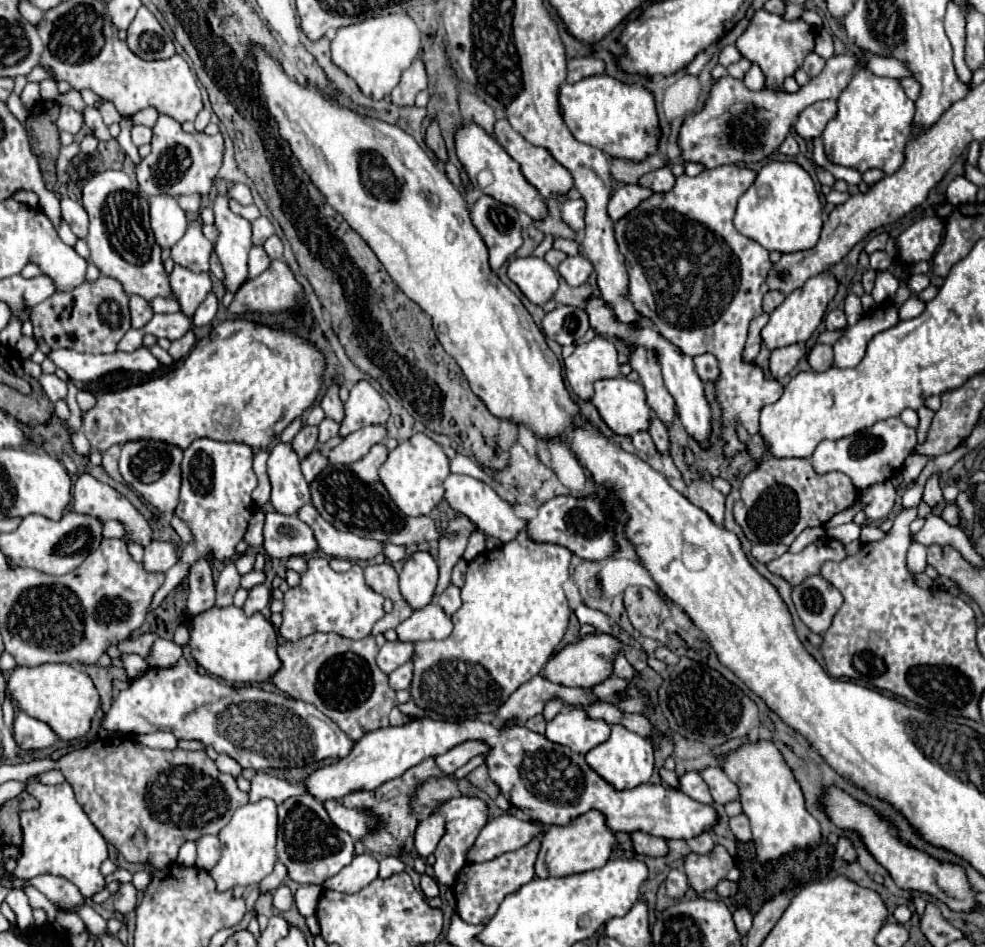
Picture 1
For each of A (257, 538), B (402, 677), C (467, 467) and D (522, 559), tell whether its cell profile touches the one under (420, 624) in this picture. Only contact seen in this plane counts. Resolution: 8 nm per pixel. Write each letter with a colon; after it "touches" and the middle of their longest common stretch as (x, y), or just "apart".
A: apart
B: apart
C: apart
D: touches (439, 639)

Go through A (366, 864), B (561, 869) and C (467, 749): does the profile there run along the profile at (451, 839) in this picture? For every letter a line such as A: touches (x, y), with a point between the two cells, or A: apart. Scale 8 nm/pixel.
A: apart
B: apart
C: apart

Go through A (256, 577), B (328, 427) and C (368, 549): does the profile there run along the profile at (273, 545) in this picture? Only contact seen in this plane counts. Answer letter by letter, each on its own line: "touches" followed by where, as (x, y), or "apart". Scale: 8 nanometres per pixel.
A: apart
B: apart
C: touches (310, 529)

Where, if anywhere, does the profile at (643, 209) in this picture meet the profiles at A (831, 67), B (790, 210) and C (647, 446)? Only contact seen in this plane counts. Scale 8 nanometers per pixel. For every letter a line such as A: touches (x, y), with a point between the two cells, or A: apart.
A: touches (728, 164)
B: touches (735, 213)
C: apart

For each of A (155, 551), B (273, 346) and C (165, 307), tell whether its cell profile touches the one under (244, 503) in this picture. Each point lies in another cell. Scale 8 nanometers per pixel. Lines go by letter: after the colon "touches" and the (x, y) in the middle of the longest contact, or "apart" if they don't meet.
A: touches (172, 566)
B: touches (218, 440)
C: apart

